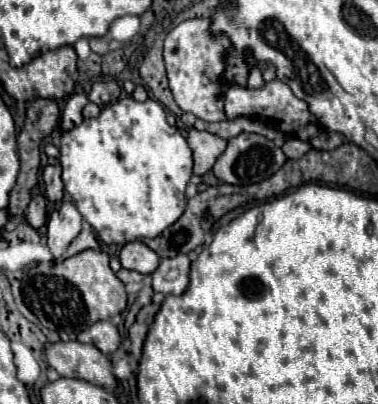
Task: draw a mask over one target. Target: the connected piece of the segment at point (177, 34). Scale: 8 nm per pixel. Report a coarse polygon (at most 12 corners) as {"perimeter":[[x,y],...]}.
{"perimeter":[[209,18],[167,34],[169,90],[183,112],[227,120],[219,82],[233,44]]}

